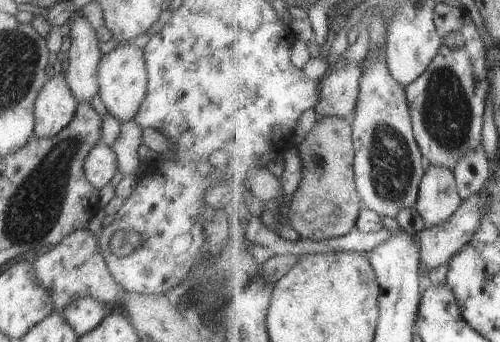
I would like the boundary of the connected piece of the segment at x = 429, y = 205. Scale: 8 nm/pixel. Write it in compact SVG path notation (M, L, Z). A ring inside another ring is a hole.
M424 157L426 176L420 186L416 207L422 214L423 227L431 228L453 216L464 201L458 191L453 169L433 164Z

